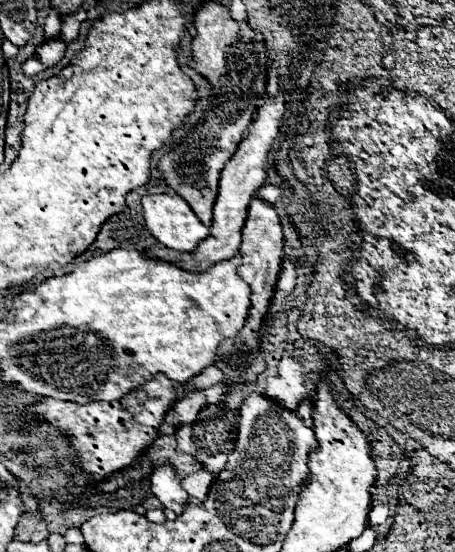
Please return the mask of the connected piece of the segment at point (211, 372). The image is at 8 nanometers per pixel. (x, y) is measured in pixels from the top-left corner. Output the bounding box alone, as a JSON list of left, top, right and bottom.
[184,364,224,390]

